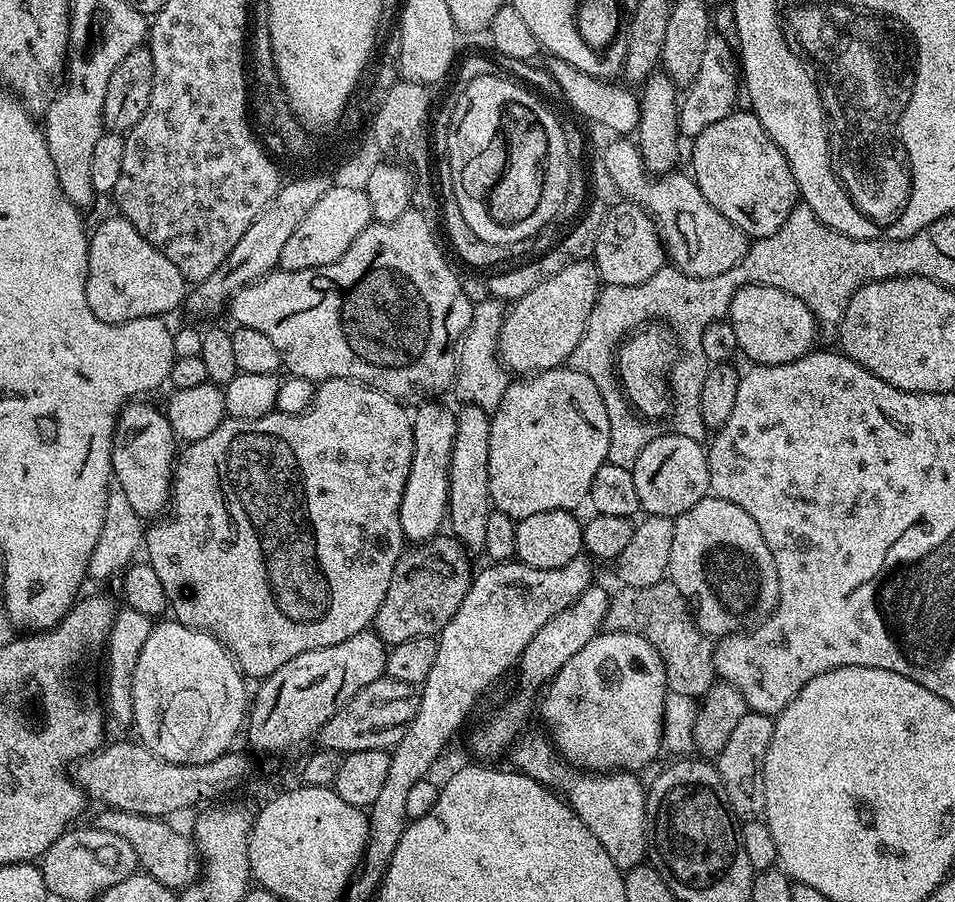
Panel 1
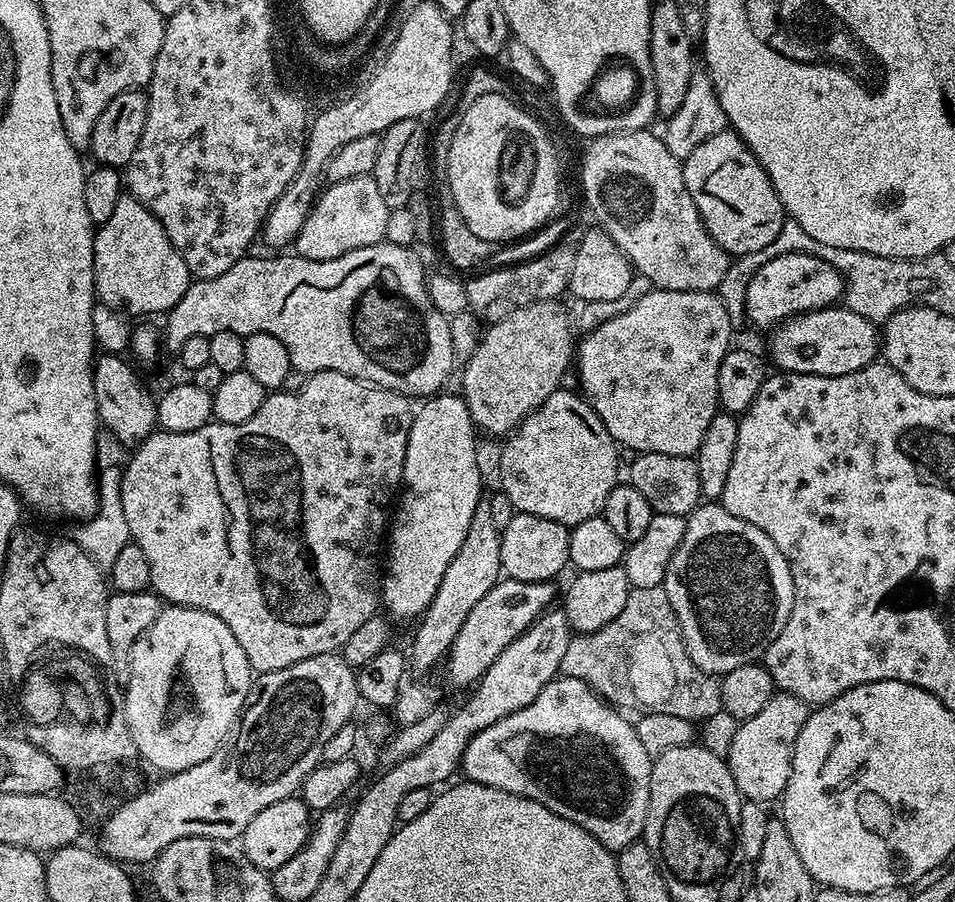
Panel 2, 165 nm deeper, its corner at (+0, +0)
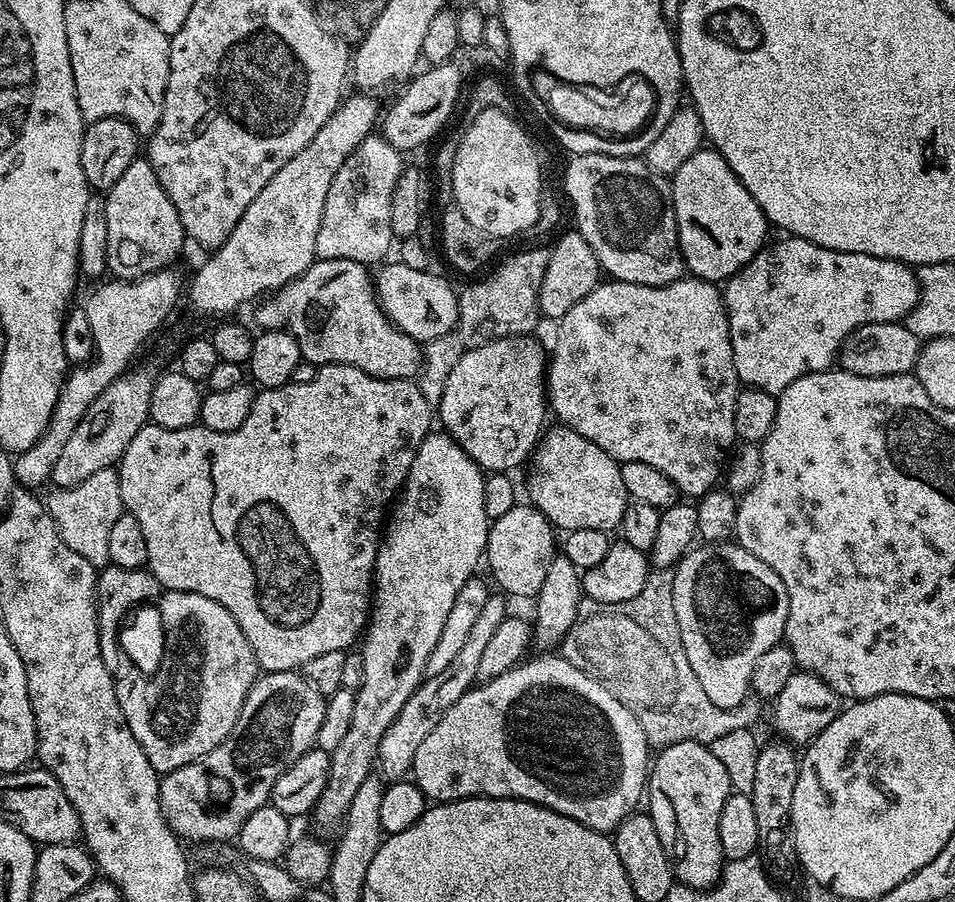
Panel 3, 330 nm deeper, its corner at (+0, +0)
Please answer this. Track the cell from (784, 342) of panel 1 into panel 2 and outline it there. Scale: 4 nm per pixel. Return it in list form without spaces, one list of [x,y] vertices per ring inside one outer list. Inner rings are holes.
[[[843,306],[801,312],[799,316],[783,321],[772,334],[768,340],[768,352],[777,364],[775,367],[782,372],[819,376],[850,374],[873,363],[882,348],[882,336],[877,325]]]

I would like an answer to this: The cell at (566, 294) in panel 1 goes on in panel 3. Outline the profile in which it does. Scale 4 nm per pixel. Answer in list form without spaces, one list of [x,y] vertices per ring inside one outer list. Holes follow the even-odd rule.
[[[531,335],[503,336],[501,340],[486,342],[486,346],[469,348],[458,358],[446,390],[438,405],[438,420],[443,431],[466,450],[466,454],[485,473],[511,473],[520,463],[531,457],[542,439],[544,412],[546,416],[546,352]]]

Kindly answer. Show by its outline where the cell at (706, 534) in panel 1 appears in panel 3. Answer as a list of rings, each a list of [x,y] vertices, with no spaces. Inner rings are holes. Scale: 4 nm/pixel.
[[[735,542],[701,543],[681,558],[674,571],[674,614],[678,614],[686,662],[690,662],[690,670],[694,670],[714,706],[736,708],[750,694],[758,658],[781,643],[788,617],[786,586],[782,586],[782,578],[762,558]]]

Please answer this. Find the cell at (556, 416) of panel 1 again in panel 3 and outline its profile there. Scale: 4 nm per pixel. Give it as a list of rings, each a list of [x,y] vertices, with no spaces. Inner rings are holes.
[[[563,426],[555,427],[552,429],[549,427],[543,433],[538,447],[530,457],[532,469],[528,472],[529,497],[527,496],[527,499],[532,507],[537,508],[552,523],[553,529],[564,534],[587,528],[602,530],[606,533],[619,529],[630,503],[626,485],[622,483],[620,461],[615,460],[610,454],[606,454],[606,450],[594,446],[594,442],[590,442],[590,438],[582,438],[582,434]]]

